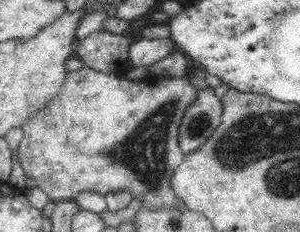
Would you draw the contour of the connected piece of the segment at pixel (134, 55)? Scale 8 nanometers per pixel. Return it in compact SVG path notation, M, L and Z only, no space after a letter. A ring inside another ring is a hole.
M156 38L154 40L140 39L128 49L130 67L147 67L157 63L159 59L171 52L181 51L172 38Z

